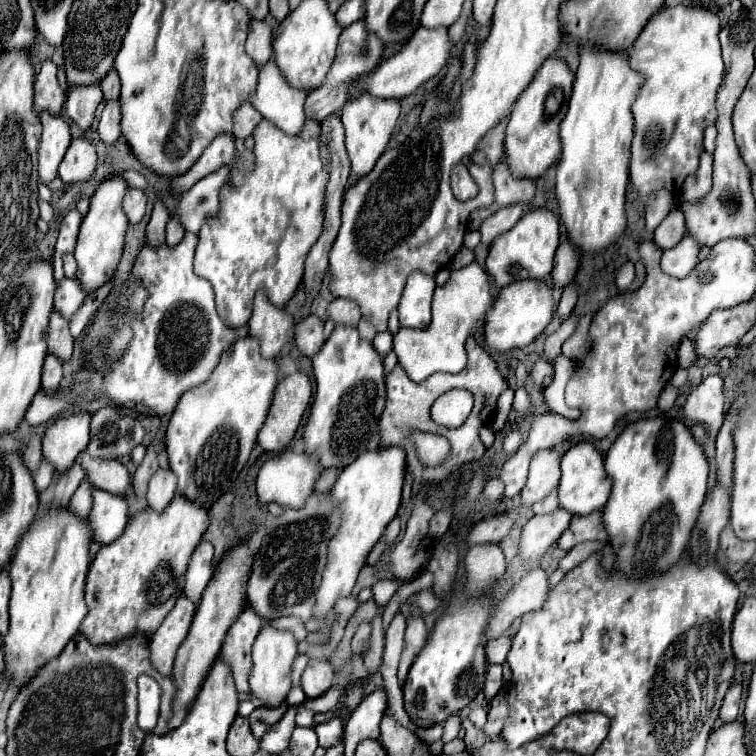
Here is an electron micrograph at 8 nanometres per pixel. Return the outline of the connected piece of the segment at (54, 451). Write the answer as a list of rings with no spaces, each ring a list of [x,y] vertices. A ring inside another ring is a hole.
[[[76,412],[66,418],[54,420],[44,434],[44,458],[56,468],[56,470],[68,470],[74,462],[74,458],[86,450],[88,446],[88,426],[90,426],[90,414]]]

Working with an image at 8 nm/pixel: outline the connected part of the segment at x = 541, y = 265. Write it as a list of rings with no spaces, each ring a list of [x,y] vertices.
[[[530,210],[522,216],[518,226],[514,230],[508,230],[506,234],[498,236],[488,252],[486,258],[486,272],[494,278],[494,284],[498,288],[504,288],[516,280],[528,280],[528,278],[546,278],[552,272],[554,266],[554,252],[560,242],[560,224],[558,218],[546,210]]]

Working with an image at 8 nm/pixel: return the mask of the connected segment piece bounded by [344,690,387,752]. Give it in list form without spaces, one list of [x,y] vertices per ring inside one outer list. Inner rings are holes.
[[[376,690],[367,695],[361,704],[350,714],[344,728],[344,744],[346,750],[354,752],[358,742],[366,738],[378,738],[378,722],[387,708],[385,690]]]

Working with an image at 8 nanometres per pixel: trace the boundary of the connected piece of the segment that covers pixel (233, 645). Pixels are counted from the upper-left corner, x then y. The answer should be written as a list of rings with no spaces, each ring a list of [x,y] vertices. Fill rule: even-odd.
[[[248,606],[226,634],[220,658],[226,660],[226,664],[230,664],[238,694],[250,694],[250,686],[248,686],[248,678],[252,670],[250,648],[260,628],[262,628],[260,616]]]

